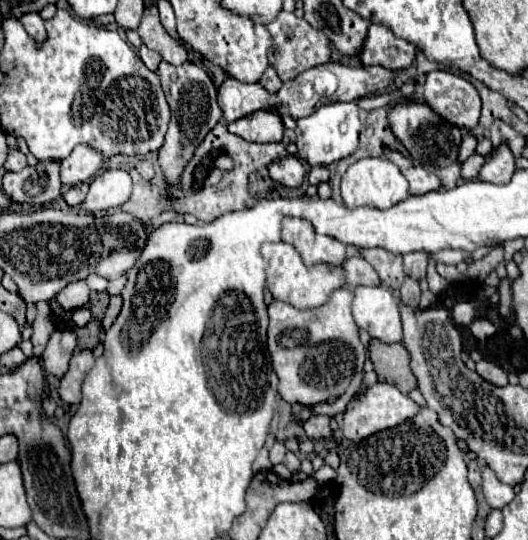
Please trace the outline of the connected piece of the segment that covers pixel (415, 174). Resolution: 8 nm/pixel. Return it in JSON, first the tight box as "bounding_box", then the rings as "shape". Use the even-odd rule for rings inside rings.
{"bounding_box":[402,164,440,194],"shape":[[[410,164],[402,168],[402,174],[410,182],[410,194],[426,194],[440,188],[440,178],[420,164]]]}

